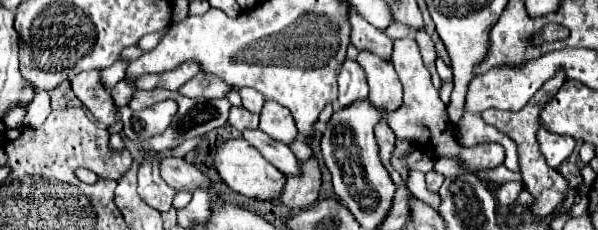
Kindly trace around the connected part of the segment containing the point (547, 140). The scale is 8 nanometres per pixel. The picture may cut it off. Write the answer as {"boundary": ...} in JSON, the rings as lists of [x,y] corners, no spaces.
{"boundary":[[[540,128],[538,130],[538,144],[540,144],[540,150],[542,150],[546,162],[552,168],[558,168],[574,152],[576,140],[572,136],[560,136],[560,134],[554,134],[546,128]]]}

